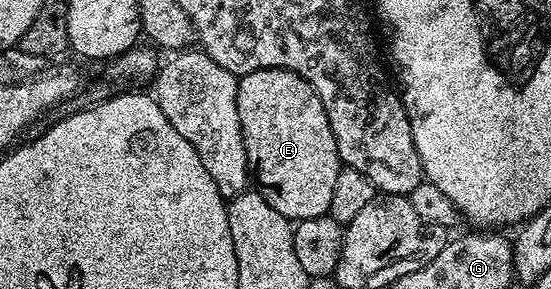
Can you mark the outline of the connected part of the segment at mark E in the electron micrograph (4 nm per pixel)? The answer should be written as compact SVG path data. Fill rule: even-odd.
M285 67L254 71L239 79L237 117L241 117L247 170L253 180L254 190L259 192L264 201L290 221L328 214L341 160L329 117L321 105L321 97L317 97L314 89L300 75Z

